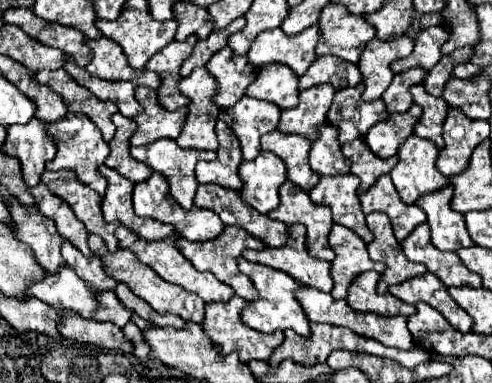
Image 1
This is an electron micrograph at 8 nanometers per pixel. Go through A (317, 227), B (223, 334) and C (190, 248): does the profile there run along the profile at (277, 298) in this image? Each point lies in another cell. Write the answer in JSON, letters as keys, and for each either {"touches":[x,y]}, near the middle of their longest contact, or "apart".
{"A":"apart","B":{"touches":[254,328]},"C":{"touches":[248,278]}}

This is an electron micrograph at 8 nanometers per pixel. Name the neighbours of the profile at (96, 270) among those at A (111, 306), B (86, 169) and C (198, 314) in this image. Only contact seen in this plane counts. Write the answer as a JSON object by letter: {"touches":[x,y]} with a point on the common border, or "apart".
{"A":{"touches":[103,290]},"B":"apart","C":{"touches":[105,268]}}

